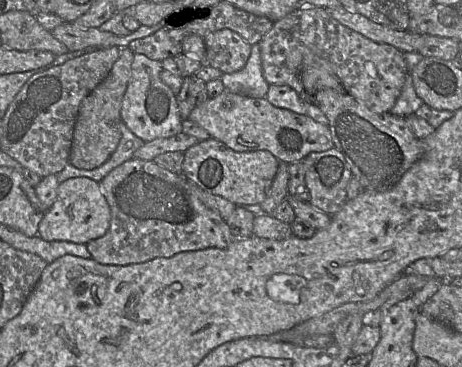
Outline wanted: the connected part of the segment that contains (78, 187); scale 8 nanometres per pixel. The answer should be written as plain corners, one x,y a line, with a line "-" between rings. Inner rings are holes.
86,177
70,178
59,184
53,205
39,223
38,236
45,241
68,241
86,245
107,232
110,220
110,207
99,183

